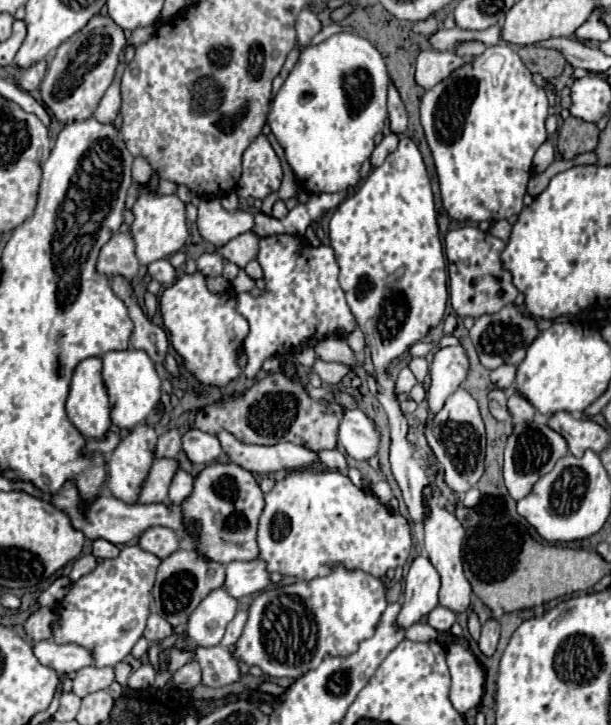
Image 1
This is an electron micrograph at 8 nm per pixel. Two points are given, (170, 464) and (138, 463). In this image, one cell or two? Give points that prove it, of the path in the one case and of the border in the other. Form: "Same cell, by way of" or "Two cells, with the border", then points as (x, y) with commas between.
Two cells, with the border (138, 502), (138, 496), (141, 490), (141, 485), (143, 484), (143, 481), (147, 478), (147, 475), (149, 474), (151, 467), (153, 466), (154, 460)

